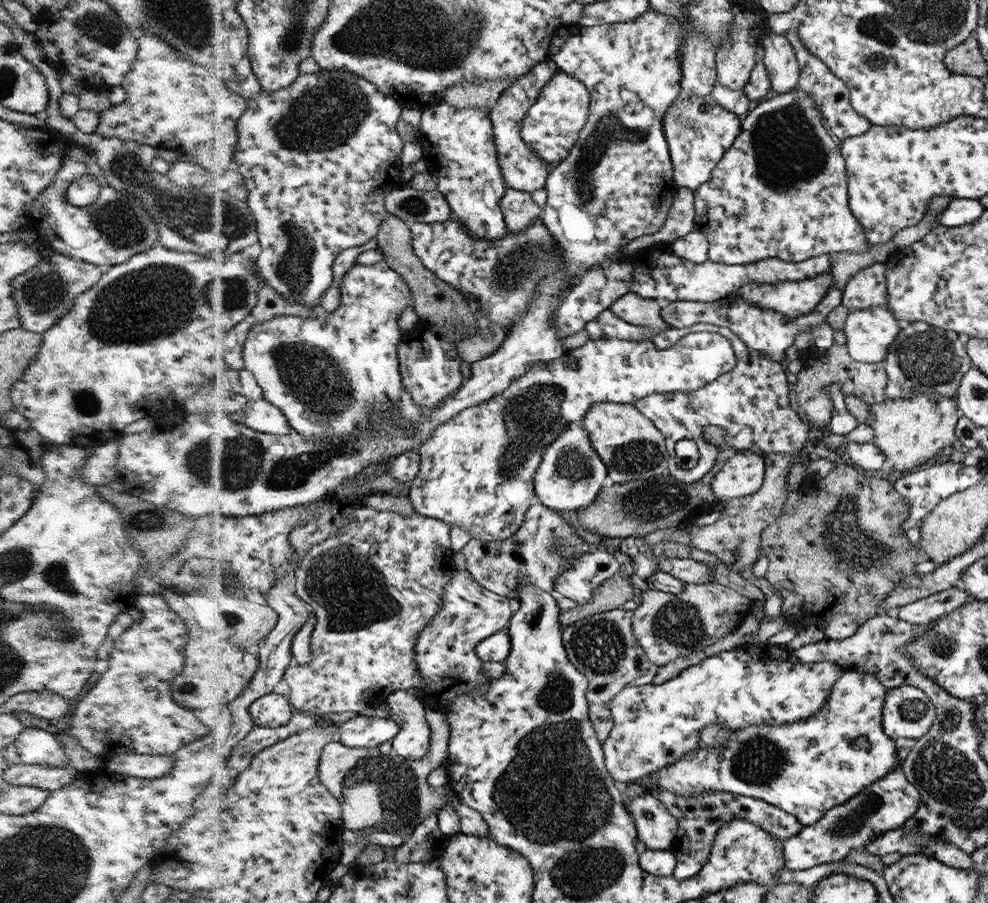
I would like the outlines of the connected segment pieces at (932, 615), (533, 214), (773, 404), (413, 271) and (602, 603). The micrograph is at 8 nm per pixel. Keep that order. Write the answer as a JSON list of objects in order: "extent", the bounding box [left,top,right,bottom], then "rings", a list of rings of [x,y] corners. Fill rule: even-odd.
[{"extent":[895,586,970,625],"rings":[[[956,586],[901,606],[895,611],[895,616],[908,624],[928,625],[970,600],[964,588]]]},{"extent":[502,187,542,232],"rings":[[[507,187],[502,198],[503,215],[507,228],[511,232],[520,232],[533,226],[537,218],[542,216],[540,207],[532,199],[529,192]]]},{"extent":[634,323,810,484],"rings":[[[699,323],[690,326],[686,331],[672,327],[654,336],[653,343],[657,349],[668,350],[687,332],[701,331],[720,334],[731,342],[735,355],[735,368],[696,390],[654,393],[634,404],[640,412],[654,421],[656,428],[666,438],[667,449],[670,453],[667,473],[680,482],[690,484],[708,479],[719,467],[722,462],[722,456],[719,454],[721,448],[704,440],[706,426],[726,429],[725,444],[739,451],[752,451],[763,456],[776,452],[800,453],[808,440],[810,424],[804,422],[796,410],[792,410],[790,396],[788,396],[790,384],[778,361],[764,359],[756,349],[739,340],[739,337],[730,329],[712,324]],[[683,439],[693,440],[699,450],[699,461],[692,469],[684,469],[676,462],[674,445],[678,440]]]},{"extent":[378,214,481,340],"rings":[[[389,214],[389,219],[384,223],[378,237],[379,249],[385,252],[385,260],[411,286],[412,294],[414,294],[414,297],[412,297],[414,308],[422,320],[426,322],[430,318],[430,320],[434,320],[434,323],[442,326],[442,328],[450,328],[454,332],[460,332],[460,340],[478,334],[481,326],[478,324],[478,319],[474,317],[471,304],[468,304],[466,298],[454,285],[442,280],[437,275],[437,272],[427,267],[422,257],[415,251],[414,233],[411,225],[406,220],[402,220],[395,214]]]},{"extent":[559,574,634,628],"rings":[[[617,574],[595,588],[592,600],[574,609],[562,611],[559,614],[559,623],[565,628],[582,618],[622,608],[623,604],[632,598],[634,592],[628,577],[620,577]]]}]

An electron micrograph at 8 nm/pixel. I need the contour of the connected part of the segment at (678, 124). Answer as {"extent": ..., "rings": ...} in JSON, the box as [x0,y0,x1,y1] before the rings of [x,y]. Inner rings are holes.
{"extent":[663,96,742,190],"rings":[[[688,96],[676,99],[663,116],[663,131],[670,145],[671,160],[675,163],[675,181],[684,188],[696,190],[711,178],[724,154],[738,138],[742,119],[725,109],[710,96]]]}

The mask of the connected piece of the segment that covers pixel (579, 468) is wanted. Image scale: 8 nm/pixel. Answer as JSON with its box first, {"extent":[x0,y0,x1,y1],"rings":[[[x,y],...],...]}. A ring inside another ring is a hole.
{"extent":[535,422,608,511],"rings":[[[582,422],[569,423],[568,428],[543,450],[543,459],[535,472],[538,502],[555,511],[578,510],[594,502],[608,474],[607,465],[595,451],[590,434]]]}

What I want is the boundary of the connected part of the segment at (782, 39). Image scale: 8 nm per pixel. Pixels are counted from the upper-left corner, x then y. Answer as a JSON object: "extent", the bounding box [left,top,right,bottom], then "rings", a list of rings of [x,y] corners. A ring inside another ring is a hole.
{"extent":[762,32,802,95],"rings":[[[770,32],[762,40],[763,61],[772,90],[782,95],[791,92],[802,76],[798,57],[785,35]]]}

